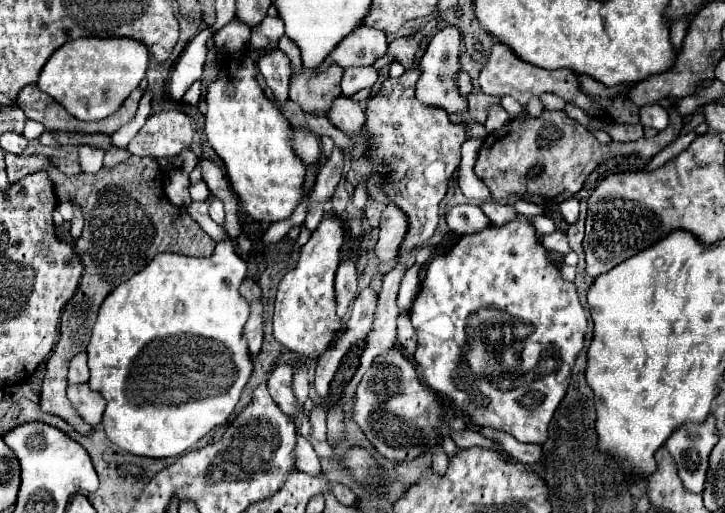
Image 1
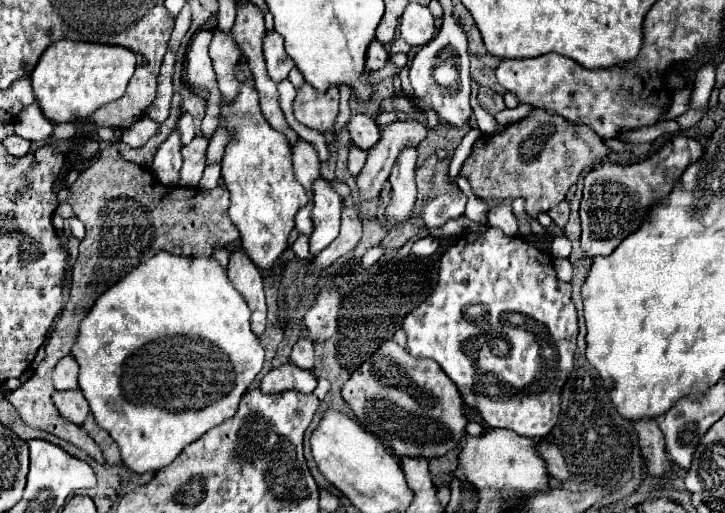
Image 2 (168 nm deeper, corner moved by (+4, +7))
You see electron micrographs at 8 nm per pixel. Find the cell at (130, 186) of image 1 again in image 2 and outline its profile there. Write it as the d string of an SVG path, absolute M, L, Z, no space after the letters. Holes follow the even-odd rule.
M103 148L91 166L79 174L77 182L68 192L68 203L87 230L85 240L79 244L79 258L73 268L71 296L53 326L45 360L21 388L7 392L5 400L15 406L25 426L41 428L63 440L69 440L77 448L85 450L93 460L103 464L101 450L93 438L89 438L81 426L67 424L67 420L63 420L63 416L59 416L51 404L51 394L55 392L51 384L51 372L55 364L71 352L77 340L79 322L91 310L93 302L105 292L105 288L113 286L121 278L121 272L129 274L137 266L137 260L143 264L161 250L177 256L211 256L217 246L235 242L239 238L239 230L235 232L235 226L227 216L227 188L217 186L213 190L201 190L165 186L155 180L155 176L151 176L149 168L123 160L117 148Z

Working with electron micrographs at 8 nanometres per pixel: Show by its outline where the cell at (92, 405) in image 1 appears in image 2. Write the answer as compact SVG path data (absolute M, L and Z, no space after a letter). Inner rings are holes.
M79 390L55 392L51 400L53 400L53 406L59 410L59 414L77 426L81 426L89 414L89 404Z

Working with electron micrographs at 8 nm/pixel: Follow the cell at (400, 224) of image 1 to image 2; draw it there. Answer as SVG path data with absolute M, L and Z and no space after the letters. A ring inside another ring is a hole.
M405 146L393 164L389 182L393 186L391 192L391 202L387 206L387 218L391 226L401 224L415 200L417 200L417 184L415 184L415 170L417 170L417 148L415 146Z

